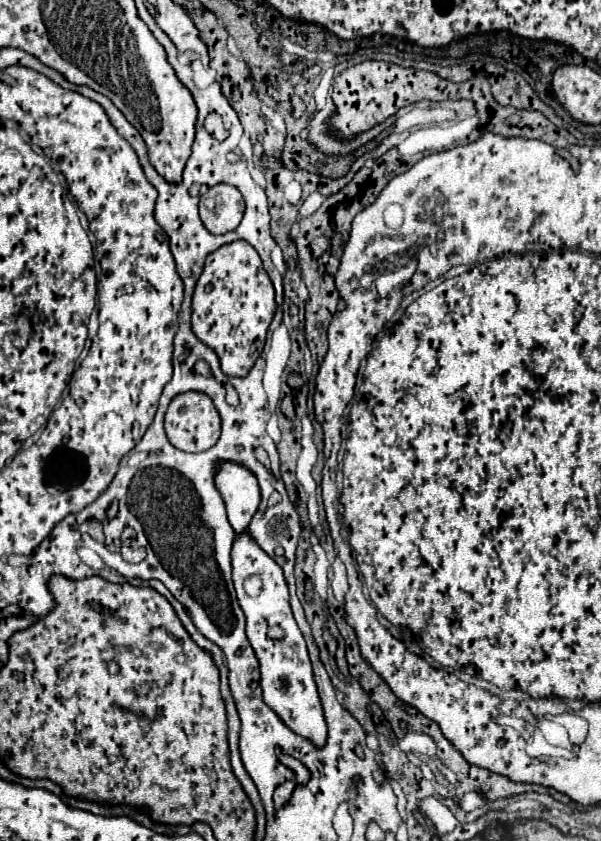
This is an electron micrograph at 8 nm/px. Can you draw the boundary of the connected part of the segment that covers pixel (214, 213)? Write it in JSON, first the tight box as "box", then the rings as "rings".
{"box":[200,185,244,233],"rings":[[[214,185],[200,199],[200,217],[204,227],[214,233],[234,231],[244,215],[244,199],[242,193],[232,185]]]}

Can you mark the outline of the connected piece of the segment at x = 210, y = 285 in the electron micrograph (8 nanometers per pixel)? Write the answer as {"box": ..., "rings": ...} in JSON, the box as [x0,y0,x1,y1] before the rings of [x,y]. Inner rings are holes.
{"box":[192,239,274,377],"rings":[[[238,239],[206,257],[204,273],[196,283],[192,299],[192,329],[202,343],[216,351],[226,375],[246,377],[250,373],[264,349],[274,311],[272,281],[250,243]]]}

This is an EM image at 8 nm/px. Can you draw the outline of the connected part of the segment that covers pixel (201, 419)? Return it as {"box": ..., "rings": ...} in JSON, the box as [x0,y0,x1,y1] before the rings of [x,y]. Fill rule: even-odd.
{"box":[166,391,220,453],"rings":[[[186,391],[186,393],[180,393],[176,395],[170,405],[168,405],[168,411],[166,411],[166,435],[168,435],[168,441],[180,449],[180,451],[190,451],[190,453],[196,453],[196,451],[206,451],[210,447],[216,445],[218,437],[220,437],[220,415],[212,403],[212,399],[204,393],[198,393],[198,391]]]}

